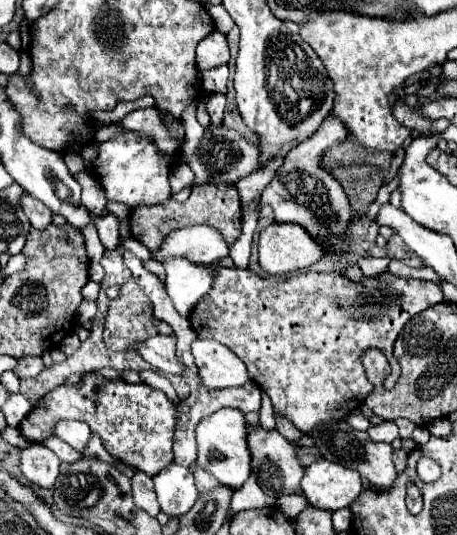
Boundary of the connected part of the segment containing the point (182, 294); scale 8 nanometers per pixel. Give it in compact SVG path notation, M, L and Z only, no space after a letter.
M229 256L210 266L192 264L185 258L170 258L170 262L164 262L166 291L180 316L188 318L198 300L210 292L214 282L214 266L235 267Z

